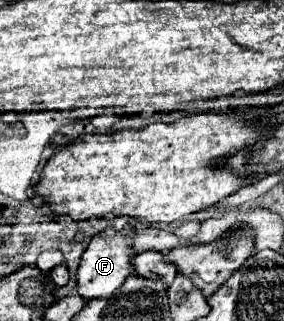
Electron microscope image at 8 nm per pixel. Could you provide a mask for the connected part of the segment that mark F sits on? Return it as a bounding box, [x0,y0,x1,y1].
[77,226,135,302]

